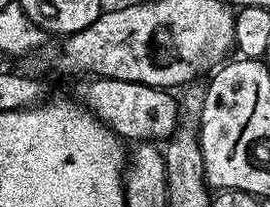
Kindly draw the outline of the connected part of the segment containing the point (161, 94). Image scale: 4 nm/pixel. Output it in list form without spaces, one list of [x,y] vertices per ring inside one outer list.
[[[96,77],[82,90],[81,94],[84,107],[92,112],[106,127],[112,129],[113,132],[125,140],[131,138],[133,142],[161,142],[172,136],[179,126],[180,118],[177,102],[172,97],[174,95],[166,89],[149,87],[143,83],[123,82],[122,79]]]

